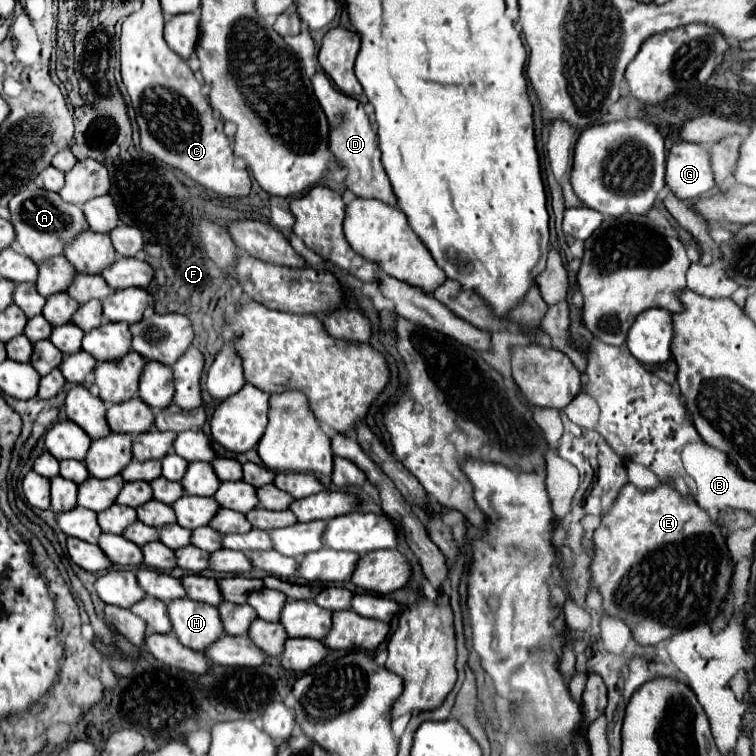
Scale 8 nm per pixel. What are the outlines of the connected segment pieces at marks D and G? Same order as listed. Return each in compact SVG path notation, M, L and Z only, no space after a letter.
M318 71L312 77L312 87L314 87L314 95L318 97L322 109L328 117L328 125L330 125L328 149L336 157L336 163L340 165L340 169L348 171L348 175L344 177L346 189L352 191L360 199L378 199L382 203L396 205L396 195L394 195L390 181L386 177L386 171L382 167L380 149L378 149L378 143L376 143L376 133L370 127L364 105L360 101L356 101L354 97L342 95L332 85L332 81L326 77L326 73L322 73L322 71Z
M678 141L666 155L666 185L678 199L696 199L716 187L704 145Z

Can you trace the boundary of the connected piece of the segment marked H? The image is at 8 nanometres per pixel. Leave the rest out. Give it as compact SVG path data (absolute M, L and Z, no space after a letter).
M188 597L176 599L168 603L168 615L178 641L196 651L204 651L224 633L218 609L208 603L192 601Z

